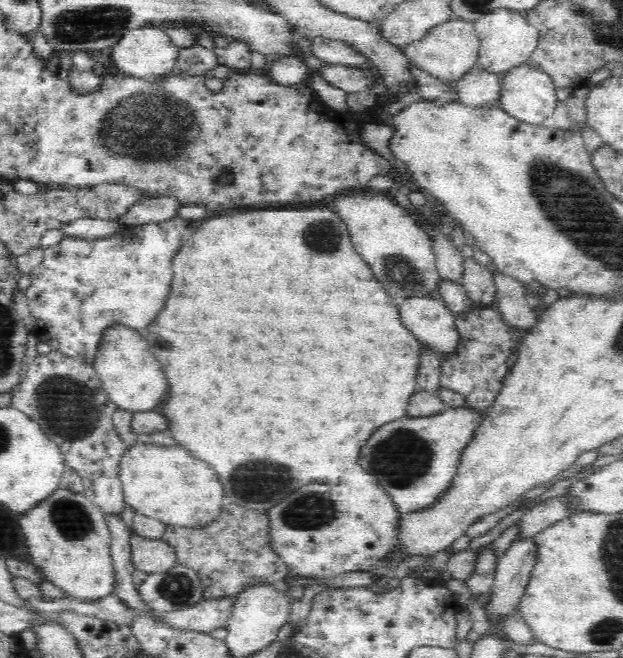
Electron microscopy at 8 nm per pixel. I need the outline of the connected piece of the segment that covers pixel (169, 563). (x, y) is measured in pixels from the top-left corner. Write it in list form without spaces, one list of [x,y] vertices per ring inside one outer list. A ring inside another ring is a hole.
[[[137,536],[130,538],[131,559],[136,569],[150,573],[172,573],[178,566],[175,550],[162,539]]]

